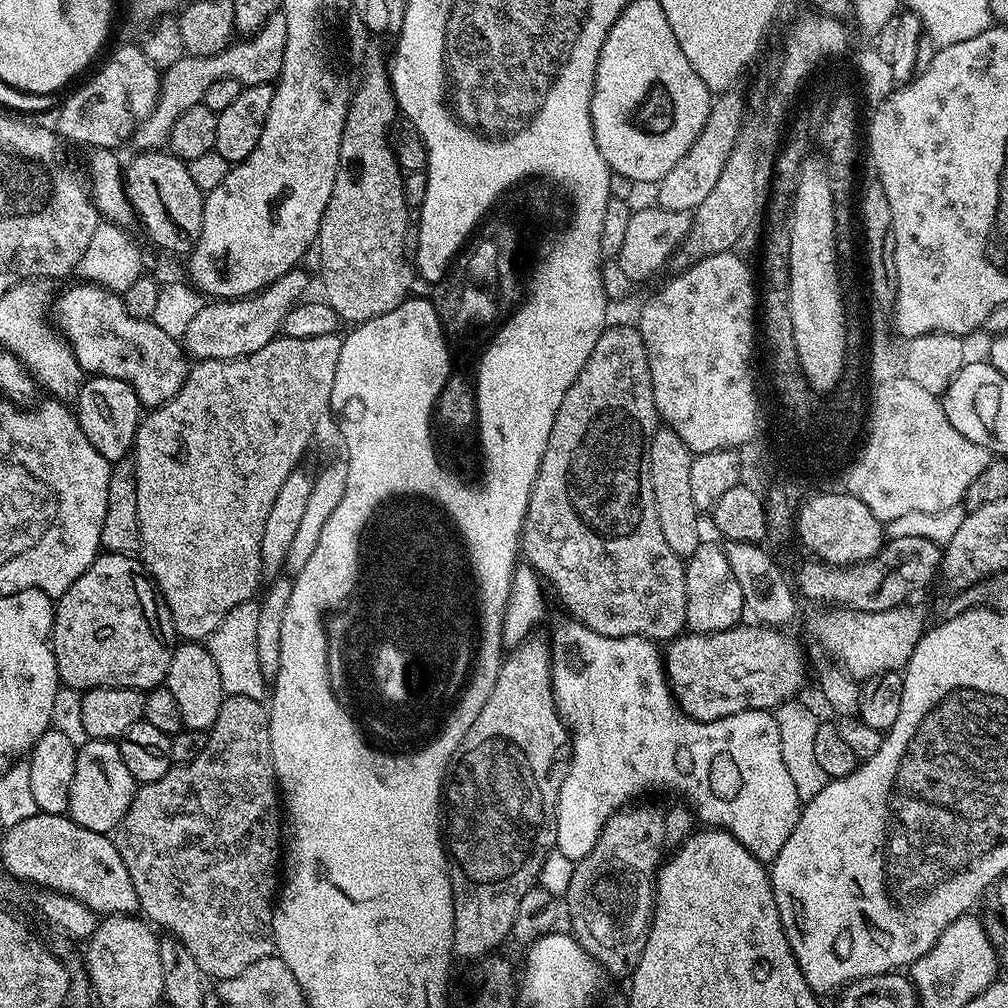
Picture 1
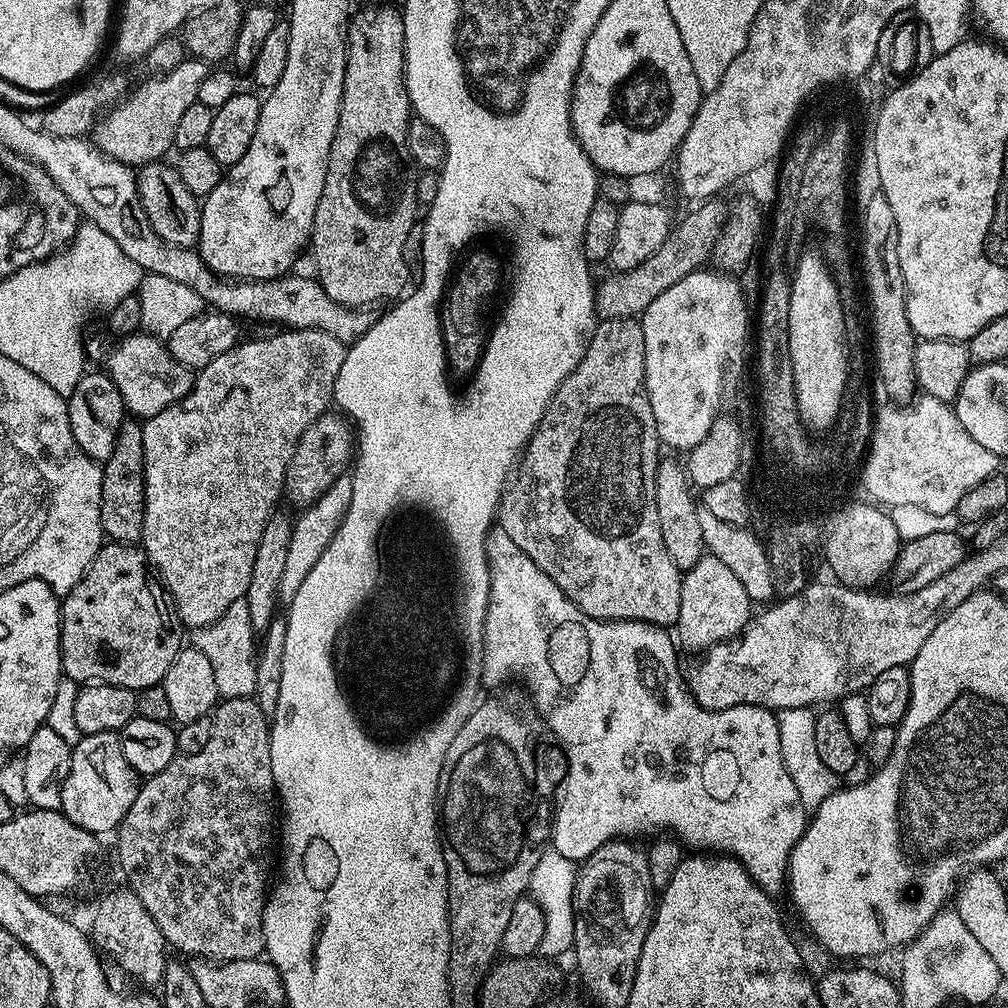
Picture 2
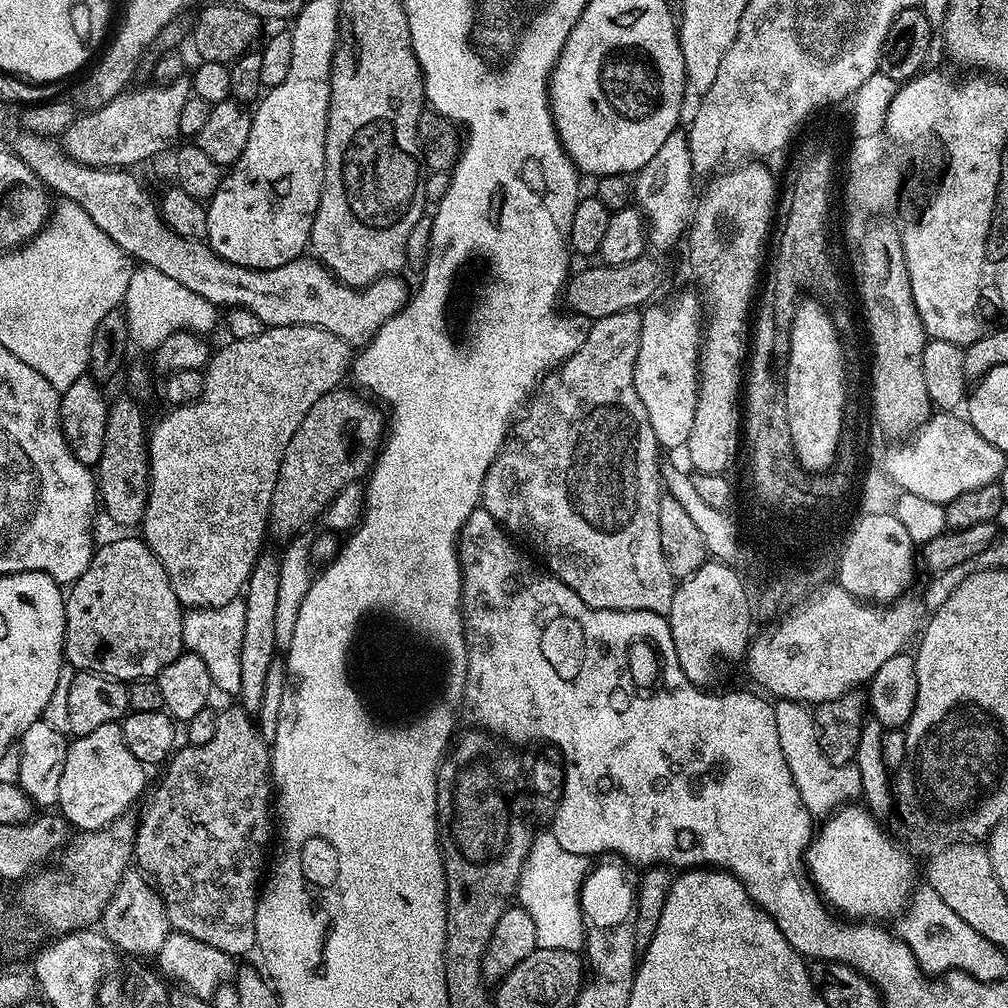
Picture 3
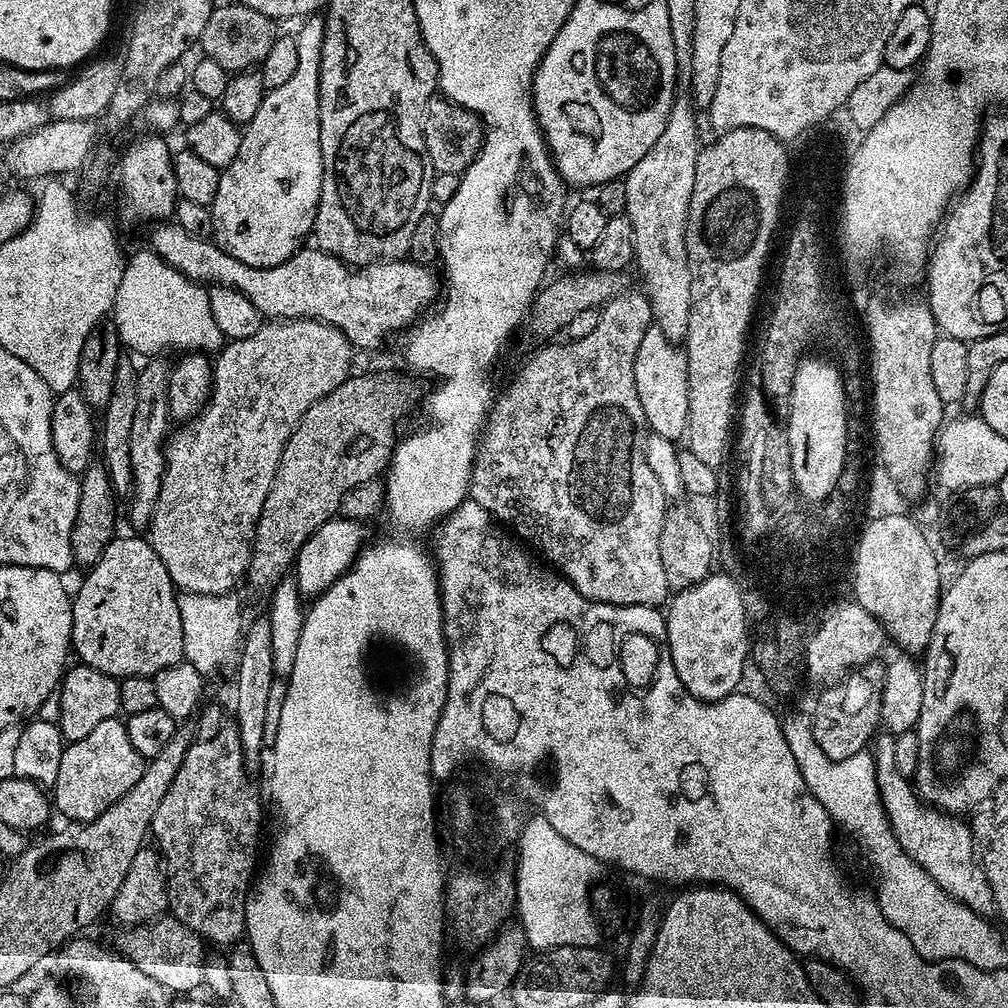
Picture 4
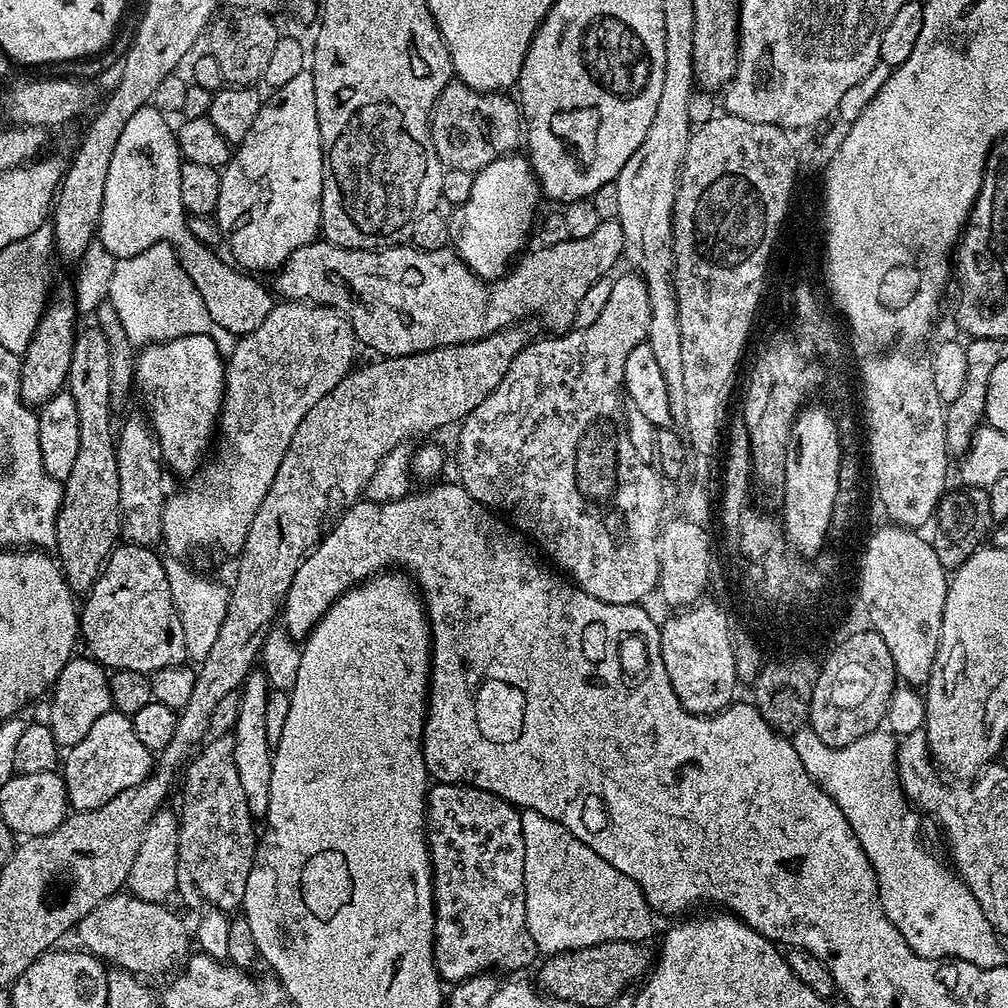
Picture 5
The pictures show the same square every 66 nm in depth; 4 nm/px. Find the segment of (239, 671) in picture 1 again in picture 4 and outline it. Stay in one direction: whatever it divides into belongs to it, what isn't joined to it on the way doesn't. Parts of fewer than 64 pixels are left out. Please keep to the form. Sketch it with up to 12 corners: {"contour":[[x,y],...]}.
{"contour":[[180,592],[187,664],[212,678],[242,641],[240,600]]}

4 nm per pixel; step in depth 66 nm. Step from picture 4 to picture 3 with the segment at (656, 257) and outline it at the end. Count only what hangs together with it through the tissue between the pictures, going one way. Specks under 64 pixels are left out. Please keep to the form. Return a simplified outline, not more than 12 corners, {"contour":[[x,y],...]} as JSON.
{"contour":[[687,135],[662,142],[634,180],[646,240],[681,243],[694,207]]}

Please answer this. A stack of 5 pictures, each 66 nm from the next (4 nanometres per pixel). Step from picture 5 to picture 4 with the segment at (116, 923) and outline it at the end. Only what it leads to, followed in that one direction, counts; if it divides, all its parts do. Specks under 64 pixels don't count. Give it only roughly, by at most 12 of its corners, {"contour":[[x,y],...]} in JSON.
{"contour":[[171,914],[118,951],[172,994],[204,984],[205,941]]}

